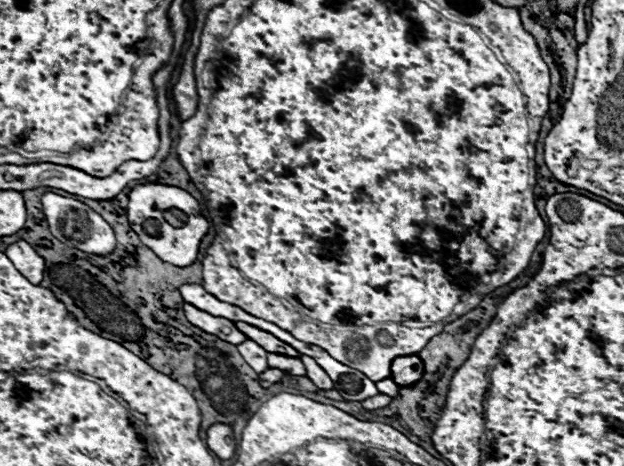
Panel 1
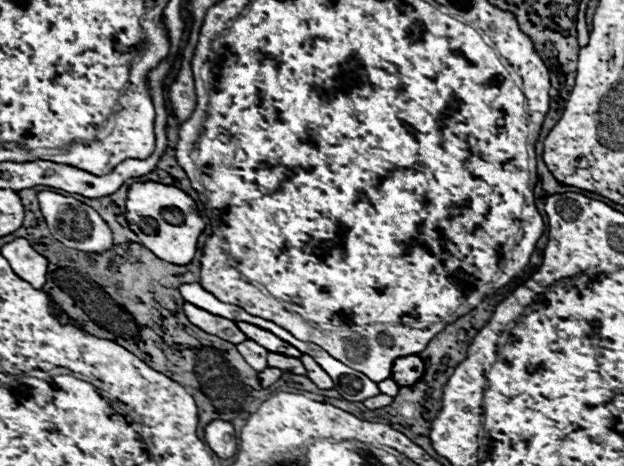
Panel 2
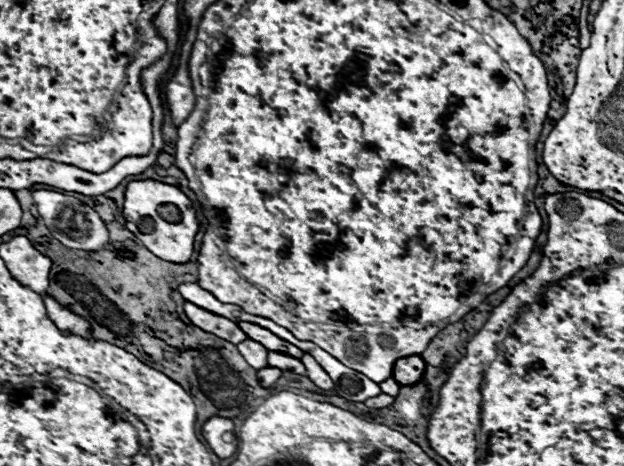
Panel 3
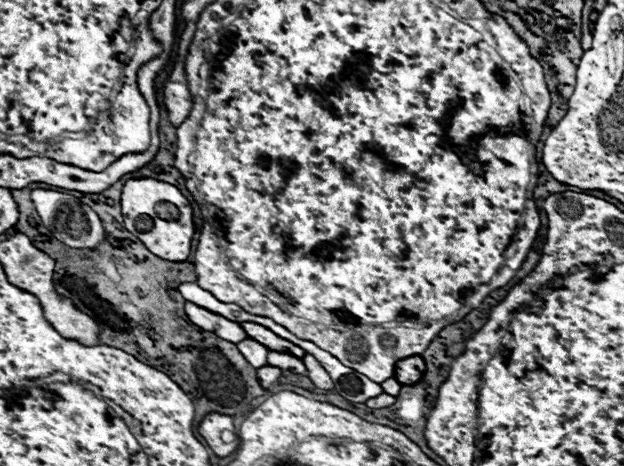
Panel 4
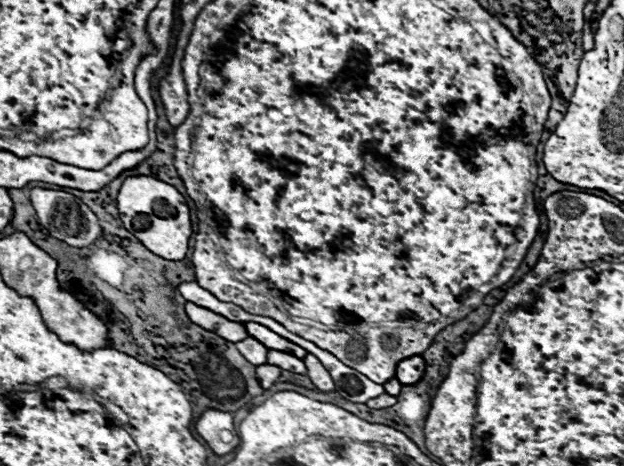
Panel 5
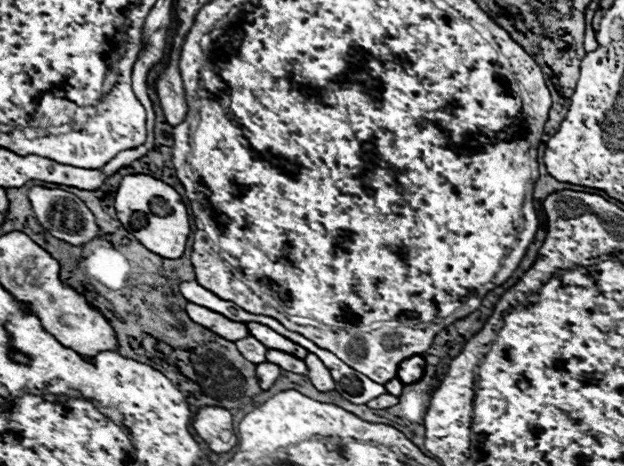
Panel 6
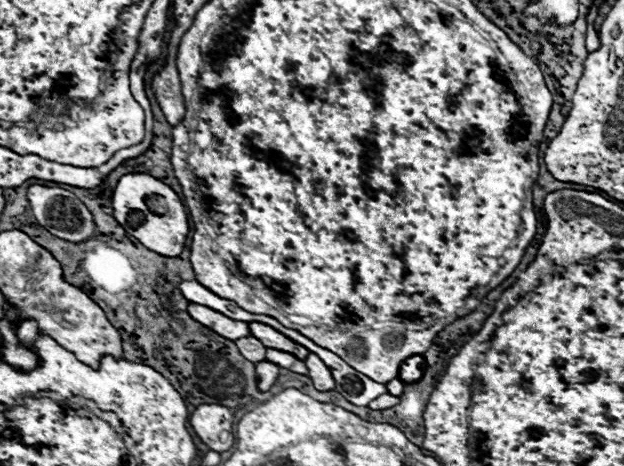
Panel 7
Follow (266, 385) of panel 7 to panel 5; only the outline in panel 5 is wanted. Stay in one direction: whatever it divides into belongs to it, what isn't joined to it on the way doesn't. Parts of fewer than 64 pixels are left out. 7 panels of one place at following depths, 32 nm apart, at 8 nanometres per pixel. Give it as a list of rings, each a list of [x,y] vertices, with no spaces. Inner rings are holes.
[[[262,364],[260,368],[256,368],[256,374],[258,374],[258,380],[260,380],[260,386],[264,390],[268,390],[280,376],[280,368],[278,366],[272,366],[272,364]]]

